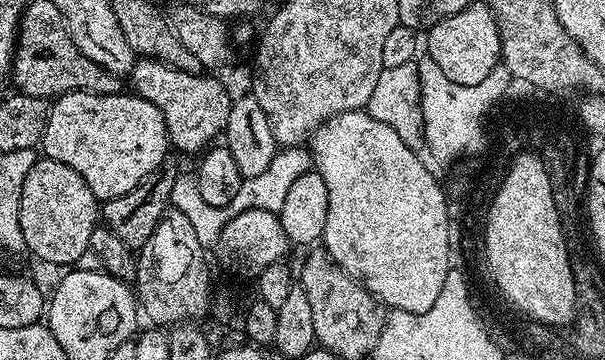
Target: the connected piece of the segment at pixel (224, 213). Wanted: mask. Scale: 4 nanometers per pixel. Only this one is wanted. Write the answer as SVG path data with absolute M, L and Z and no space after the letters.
M308 146L289 147L278 150L273 156L271 165L267 165L264 173L259 173L259 177L242 179L239 191L234 199L230 201L228 207L216 207L203 201L202 194L197 188L197 180L192 174L178 174L174 181L174 188L171 189L171 203L176 211L183 213L187 221L195 229L195 237L199 237L202 245L213 245L219 237L220 230L227 225L229 219L235 217L245 210L269 210L279 213L283 209L283 200L287 197L287 192L291 189L291 184L298 177L303 177L303 173L314 170L313 157Z

